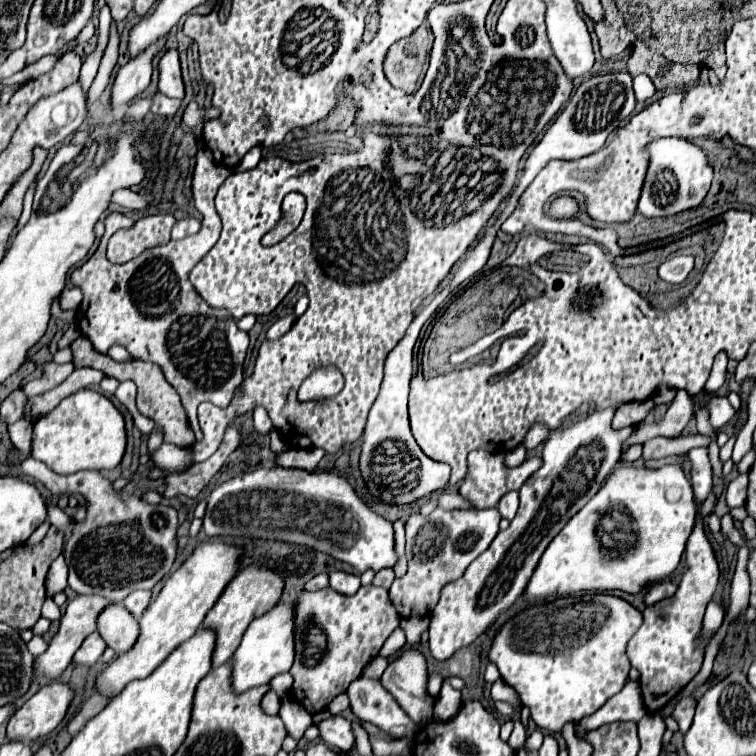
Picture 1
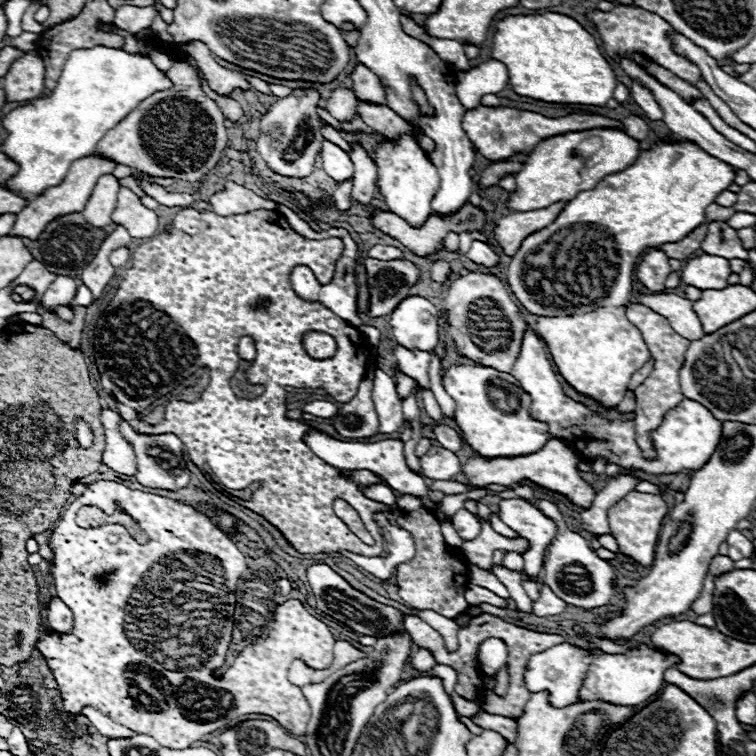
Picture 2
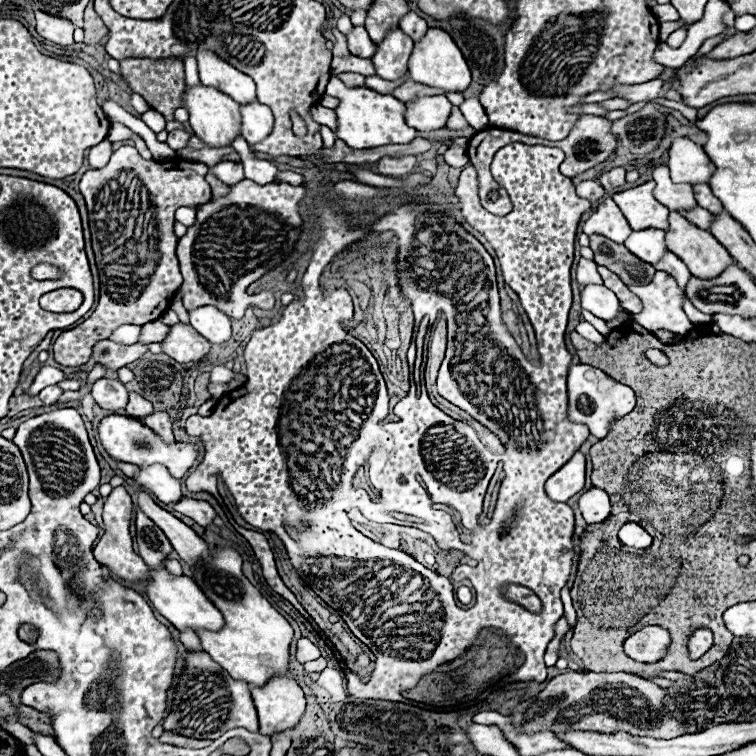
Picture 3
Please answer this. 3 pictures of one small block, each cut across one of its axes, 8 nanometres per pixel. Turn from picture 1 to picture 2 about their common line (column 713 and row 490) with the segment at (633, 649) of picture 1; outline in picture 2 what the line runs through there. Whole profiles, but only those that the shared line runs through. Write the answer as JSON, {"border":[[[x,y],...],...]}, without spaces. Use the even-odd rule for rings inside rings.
{"border":[[[554,438],[540,452],[528,454],[528,456],[520,456],[520,458],[483,460],[478,457],[471,457],[468,463],[463,466],[462,471],[467,479],[466,484],[475,489],[484,490],[490,484],[514,486],[514,484],[520,484],[524,480],[530,480],[536,486],[542,486],[546,490],[552,490],[552,492],[558,492],[558,494],[566,496],[578,508],[590,508],[594,498],[596,498],[596,492],[594,492],[592,484],[588,484],[588,482],[584,482],[580,478],[580,472],[576,468],[578,462],[580,462],[578,452],[570,444]]]}

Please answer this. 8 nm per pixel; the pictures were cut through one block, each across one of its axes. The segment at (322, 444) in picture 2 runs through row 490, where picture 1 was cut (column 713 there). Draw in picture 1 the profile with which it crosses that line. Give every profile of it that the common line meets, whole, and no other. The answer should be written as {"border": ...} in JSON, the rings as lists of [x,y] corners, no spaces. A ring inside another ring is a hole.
{"border":[[[712,396],[710,404],[712,404],[712,426],[714,428],[728,424],[736,416],[736,410],[730,406],[728,398],[724,396]]]}

